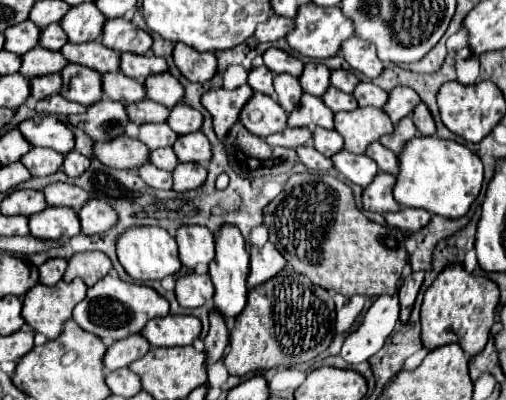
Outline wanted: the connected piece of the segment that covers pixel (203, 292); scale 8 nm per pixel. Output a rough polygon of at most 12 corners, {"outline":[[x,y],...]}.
{"outline":[[179,276],[175,294],[183,308],[213,298],[211,276]]}

